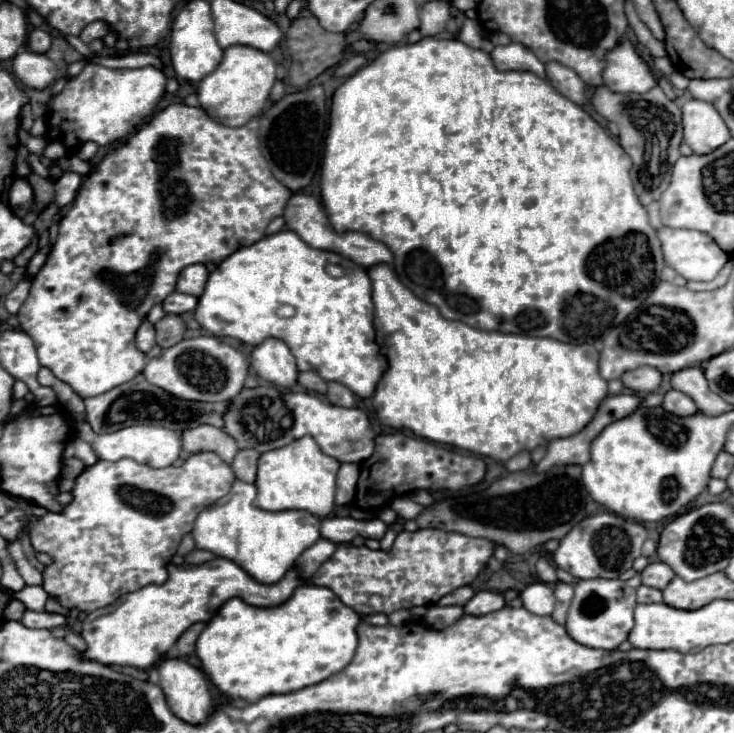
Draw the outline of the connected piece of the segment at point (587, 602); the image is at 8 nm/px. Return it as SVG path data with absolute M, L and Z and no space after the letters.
M637 573L629 581L621 581L621 579L579 581L575 585L575 595L569 605L567 621L565 621L565 629L569 631L569 635L577 643L587 645L587 647L607 649L607 651L617 649L633 629L633 609L637 605L635 603L635 593L637 593L635 587L641 585L639 575L641 573Z

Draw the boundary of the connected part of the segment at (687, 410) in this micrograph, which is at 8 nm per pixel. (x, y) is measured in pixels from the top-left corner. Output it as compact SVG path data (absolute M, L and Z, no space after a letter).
M675 389L665 393L663 409L677 415L677 417L691 417L697 413L697 405L693 403L693 399L689 399L685 393L675 391Z

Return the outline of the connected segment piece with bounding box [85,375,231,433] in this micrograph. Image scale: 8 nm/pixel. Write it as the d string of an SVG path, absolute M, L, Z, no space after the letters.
M137 375L129 383L123 383L105 395L97 395L93 399L85 399L87 407L87 421L97 433L111 433L119 431L121 427L131 425L161 425L173 431L185 431L193 429L197 425L213 425L223 427L223 415L229 409L231 401L219 401L219 403L201 403L201 401L183 401L167 391L153 387L143 375Z

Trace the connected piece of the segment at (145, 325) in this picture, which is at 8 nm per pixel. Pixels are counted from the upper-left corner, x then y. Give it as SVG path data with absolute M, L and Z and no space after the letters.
M147 319L141 323L141 327L137 331L137 337L135 337L135 343L143 353L147 353L155 345L155 327L153 327L153 323L149 323Z

